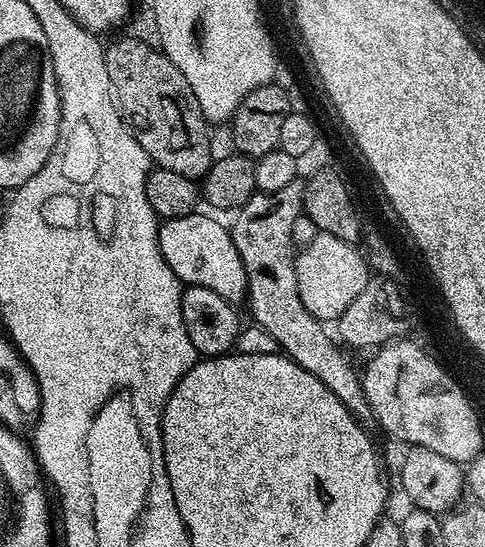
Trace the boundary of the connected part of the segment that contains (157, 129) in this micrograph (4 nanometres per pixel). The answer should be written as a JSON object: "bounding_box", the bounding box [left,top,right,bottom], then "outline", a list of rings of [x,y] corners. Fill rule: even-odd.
{"bounding_box":[105,37,215,180],"outline":[[[133,37],[108,44],[105,64],[122,118],[150,162],[160,170],[202,180],[215,161],[207,131],[209,123],[179,67],[164,52]]]}

